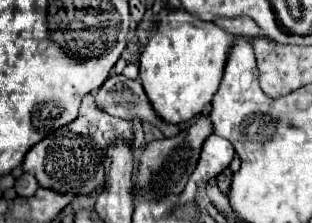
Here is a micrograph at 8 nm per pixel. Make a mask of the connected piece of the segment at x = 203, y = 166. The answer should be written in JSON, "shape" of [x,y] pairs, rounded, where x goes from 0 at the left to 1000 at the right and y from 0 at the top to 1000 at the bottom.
{"shape":[[[673,601],[660,619],[654,655],[647,655],[647,691],[641,691],[635,744],[622,762],[622,789],[603,807],[603,825],[596,825],[577,897],[583,906],[615,897],[635,816],[641,807],[679,807],[679,798],[692,798],[705,771],[718,771],[737,744],[737,726],[744,726],[750,700],[756,700],[750,655],[731,628],[718,628],[718,619],[692,610],[692,601]]]}

